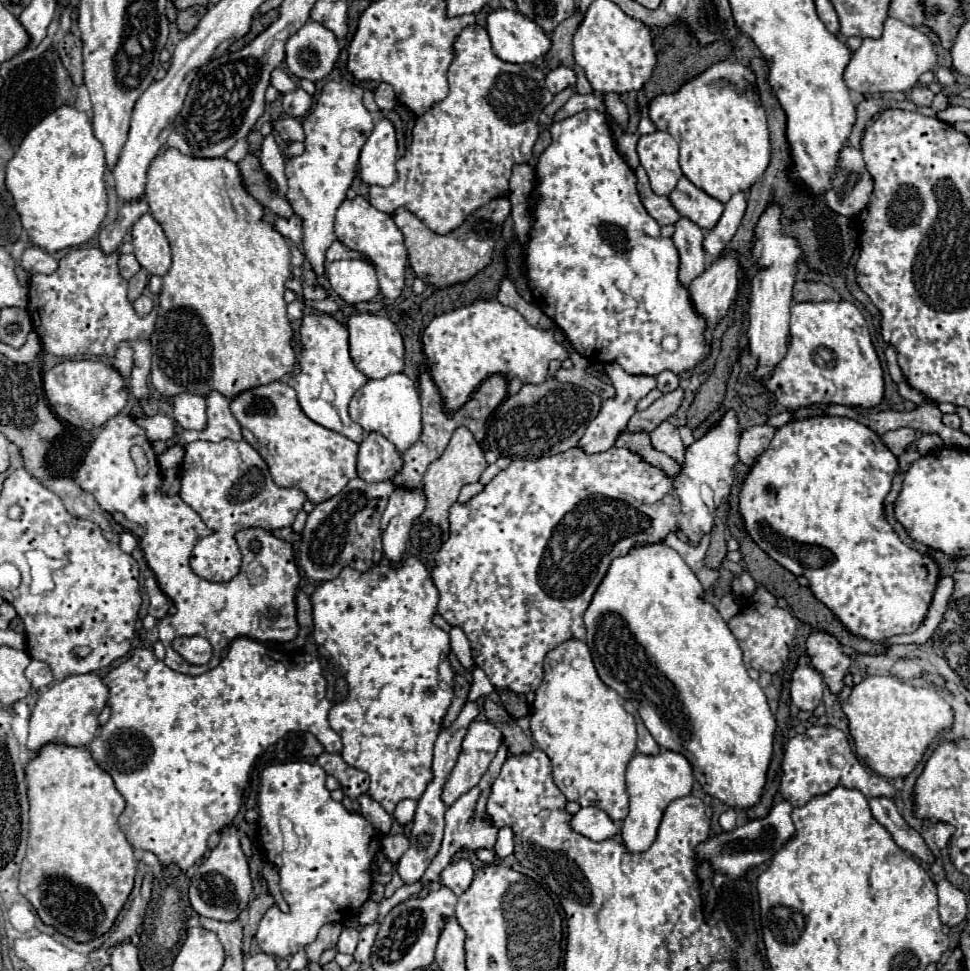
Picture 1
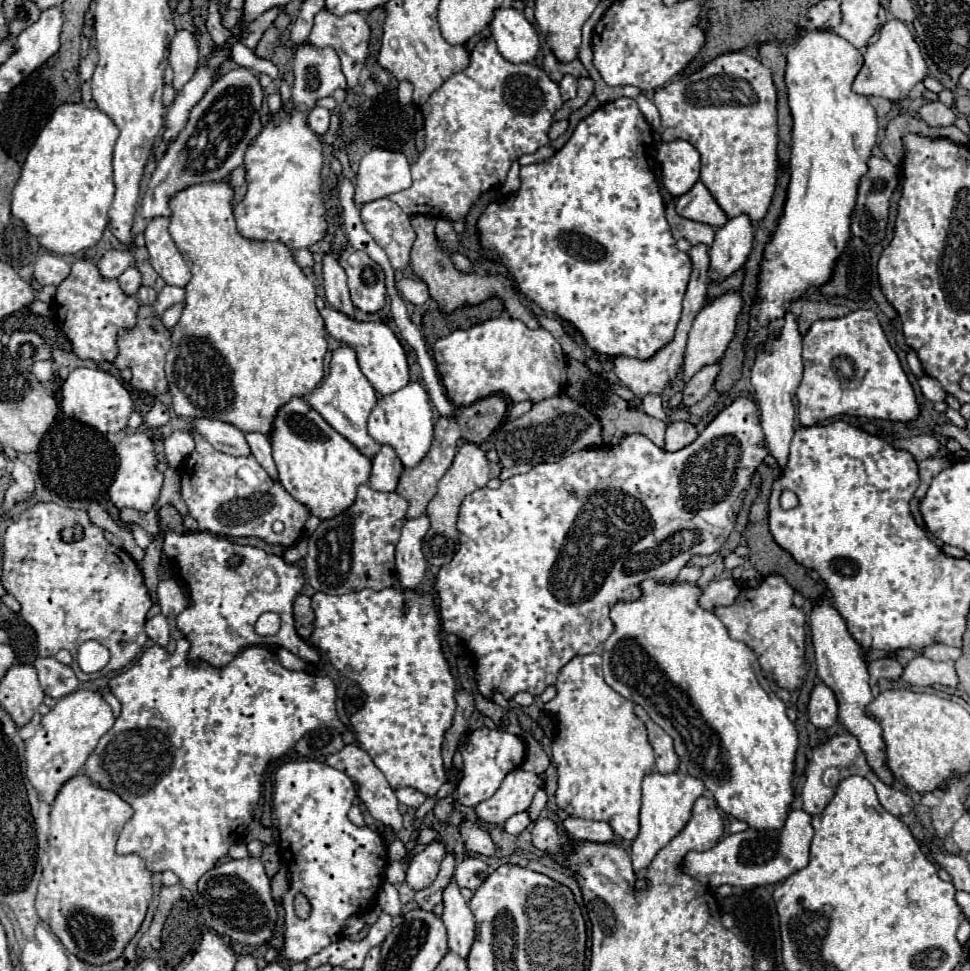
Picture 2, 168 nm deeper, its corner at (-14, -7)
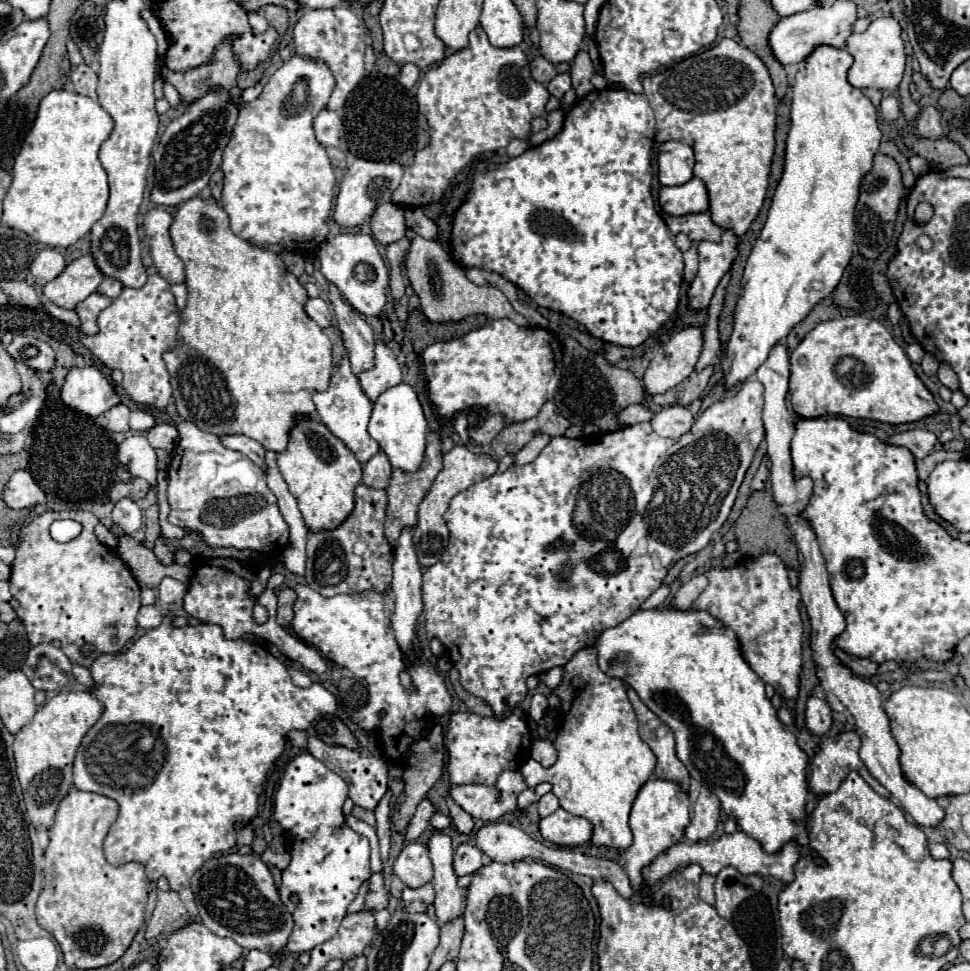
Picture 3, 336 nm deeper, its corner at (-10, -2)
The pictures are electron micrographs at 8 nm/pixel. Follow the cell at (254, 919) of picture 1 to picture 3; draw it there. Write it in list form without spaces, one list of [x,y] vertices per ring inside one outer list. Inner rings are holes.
[[[269,849],[261,855],[261,861],[269,867],[277,867],[279,871],[283,871],[287,865],[289,865],[289,853],[271,853]]]

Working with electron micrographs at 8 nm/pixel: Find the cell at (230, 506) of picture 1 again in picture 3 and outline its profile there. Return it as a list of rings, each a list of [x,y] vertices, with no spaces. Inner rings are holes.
[[[181,421],[177,425],[181,441],[177,445],[177,455],[169,465],[169,503],[171,513],[169,521],[179,527],[189,527],[205,537],[205,543],[211,547],[235,547],[235,549],[255,549],[255,551],[271,551],[277,555],[289,543],[289,525],[283,519],[275,495],[269,491],[263,469],[255,465],[251,459],[241,455],[239,451],[225,449],[217,435],[201,431],[197,425],[189,421]]]

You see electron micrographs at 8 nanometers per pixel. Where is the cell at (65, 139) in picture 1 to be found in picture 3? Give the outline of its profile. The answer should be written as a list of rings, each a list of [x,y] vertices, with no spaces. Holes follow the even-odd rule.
[[[65,89],[45,95],[39,105],[37,119],[25,137],[25,143],[13,165],[13,183],[3,201],[3,225],[25,231],[37,243],[49,247],[69,247],[83,239],[101,219],[107,207],[109,185],[107,173],[99,161],[99,147],[111,135],[113,125],[115,123],[111,115],[89,97],[69,93]]]

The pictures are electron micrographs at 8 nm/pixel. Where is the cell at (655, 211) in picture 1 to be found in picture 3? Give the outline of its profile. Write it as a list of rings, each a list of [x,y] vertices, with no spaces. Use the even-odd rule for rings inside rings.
[[[693,213],[693,215],[683,215],[683,217],[663,215],[663,219],[675,235],[685,233],[693,243],[719,241],[721,239],[723,229],[713,223],[709,213]]]

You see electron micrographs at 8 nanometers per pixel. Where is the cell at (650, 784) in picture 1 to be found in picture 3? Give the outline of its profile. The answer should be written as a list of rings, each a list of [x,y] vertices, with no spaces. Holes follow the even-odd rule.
[[[649,779],[637,793],[637,799],[631,809],[629,827],[633,831],[633,843],[625,851],[625,871],[631,879],[631,885],[635,891],[641,887],[641,869],[651,863],[659,853],[663,853],[667,847],[683,839],[683,831],[689,823],[689,795],[683,791],[683,787],[675,781],[667,779]]]

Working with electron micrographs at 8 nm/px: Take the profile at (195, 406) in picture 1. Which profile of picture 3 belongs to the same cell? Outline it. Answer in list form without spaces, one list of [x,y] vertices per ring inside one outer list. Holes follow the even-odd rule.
[[[223,435],[221,437],[221,443],[227,449],[233,449],[233,451],[239,451],[239,453],[247,455],[253,463],[259,463],[259,467],[263,467],[263,451],[265,449],[255,439],[245,437],[245,435]]]

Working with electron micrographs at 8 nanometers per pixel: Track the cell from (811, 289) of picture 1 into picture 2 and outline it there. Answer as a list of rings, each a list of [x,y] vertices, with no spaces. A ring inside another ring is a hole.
[[[807,300],[803,304],[801,316],[797,318],[797,326],[799,326],[801,336],[805,336],[813,322],[827,320],[827,318],[841,318],[841,316],[847,316],[847,314],[849,314],[849,308],[847,306],[835,306],[835,304],[829,304],[829,302]]]

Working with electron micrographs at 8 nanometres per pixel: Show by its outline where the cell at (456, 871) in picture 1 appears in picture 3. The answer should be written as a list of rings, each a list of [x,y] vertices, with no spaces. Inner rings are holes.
[[[459,845],[455,849],[455,875],[463,877],[463,875],[471,875],[475,871],[479,871],[483,867],[483,853],[475,847],[475,845]]]

